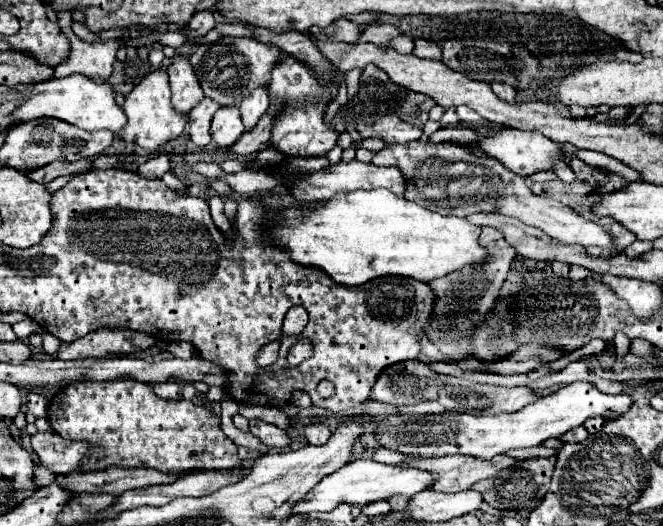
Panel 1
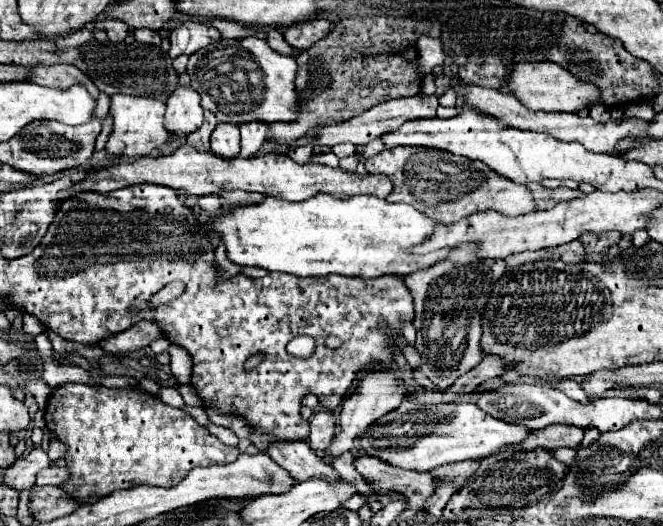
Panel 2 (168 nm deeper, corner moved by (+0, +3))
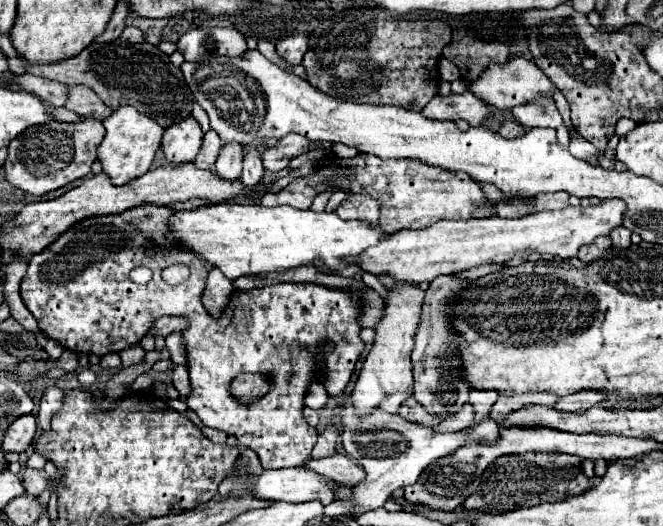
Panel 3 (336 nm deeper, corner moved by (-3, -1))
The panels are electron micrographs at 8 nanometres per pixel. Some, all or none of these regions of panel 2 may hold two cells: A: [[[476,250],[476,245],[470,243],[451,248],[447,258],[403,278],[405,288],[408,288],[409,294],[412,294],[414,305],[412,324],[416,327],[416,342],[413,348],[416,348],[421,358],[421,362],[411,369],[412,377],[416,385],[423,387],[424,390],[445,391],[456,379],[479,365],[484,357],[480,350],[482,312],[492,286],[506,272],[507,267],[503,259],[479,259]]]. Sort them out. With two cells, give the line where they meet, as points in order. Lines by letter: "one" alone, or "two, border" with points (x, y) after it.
A: one

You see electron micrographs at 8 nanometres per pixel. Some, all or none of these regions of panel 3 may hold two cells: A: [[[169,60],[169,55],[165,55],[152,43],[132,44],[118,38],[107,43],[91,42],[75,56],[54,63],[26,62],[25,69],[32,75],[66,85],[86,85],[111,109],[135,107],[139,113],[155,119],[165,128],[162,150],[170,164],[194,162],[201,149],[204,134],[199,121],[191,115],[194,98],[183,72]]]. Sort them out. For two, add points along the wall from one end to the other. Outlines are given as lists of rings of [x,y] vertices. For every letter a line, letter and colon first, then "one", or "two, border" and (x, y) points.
A: two, border (190, 115), (176, 120), (165, 128)

